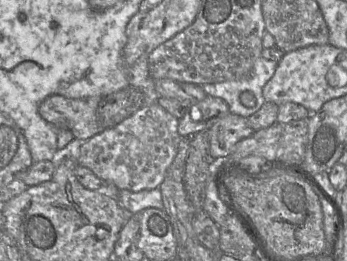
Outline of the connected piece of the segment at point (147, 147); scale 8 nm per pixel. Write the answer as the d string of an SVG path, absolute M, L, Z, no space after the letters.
M158 102L144 104L114 127L106 128L83 142L77 164L93 171L105 184L133 192L159 188L179 147L179 119Z

